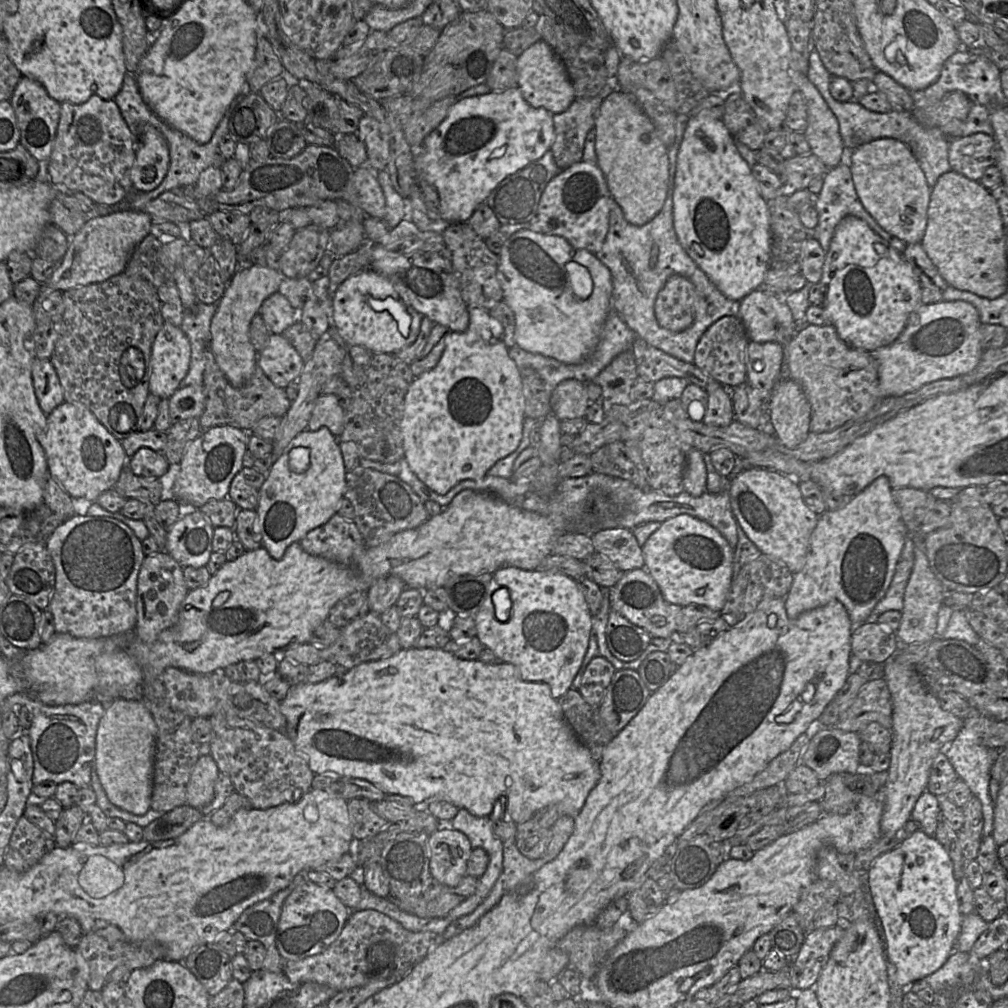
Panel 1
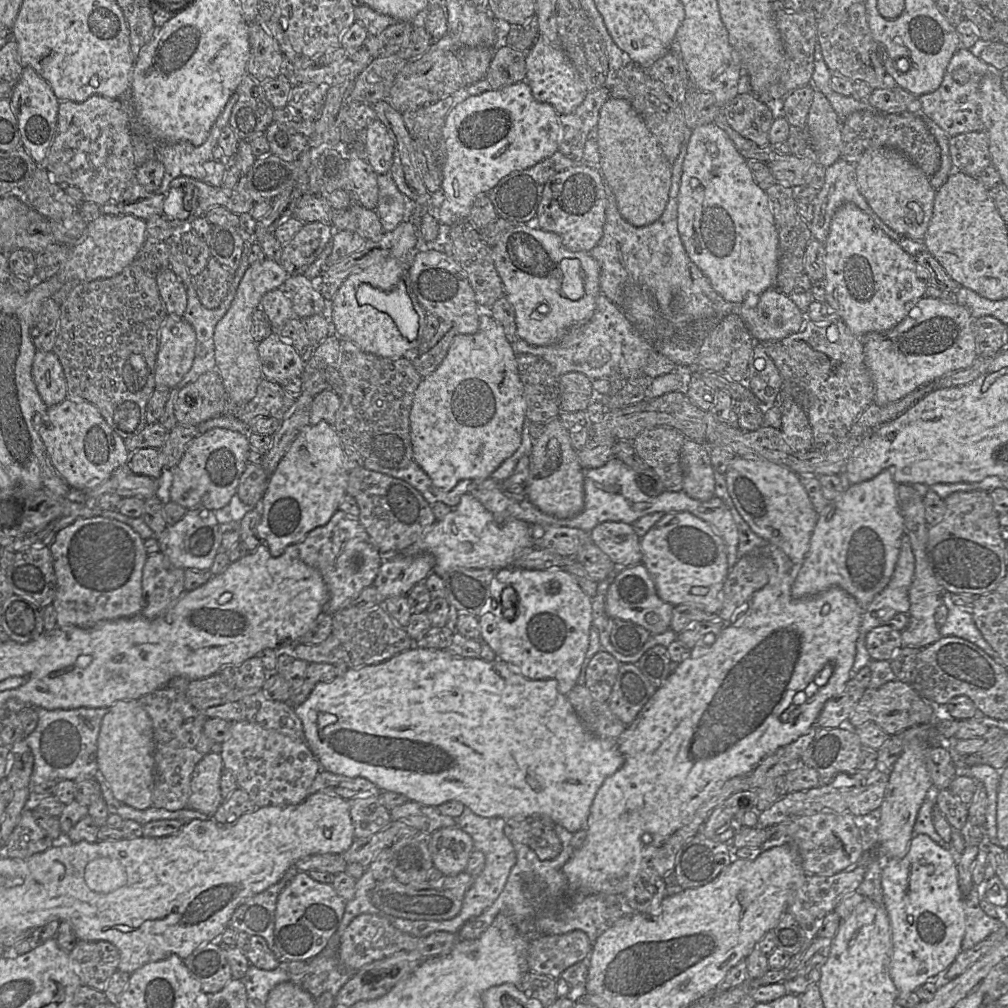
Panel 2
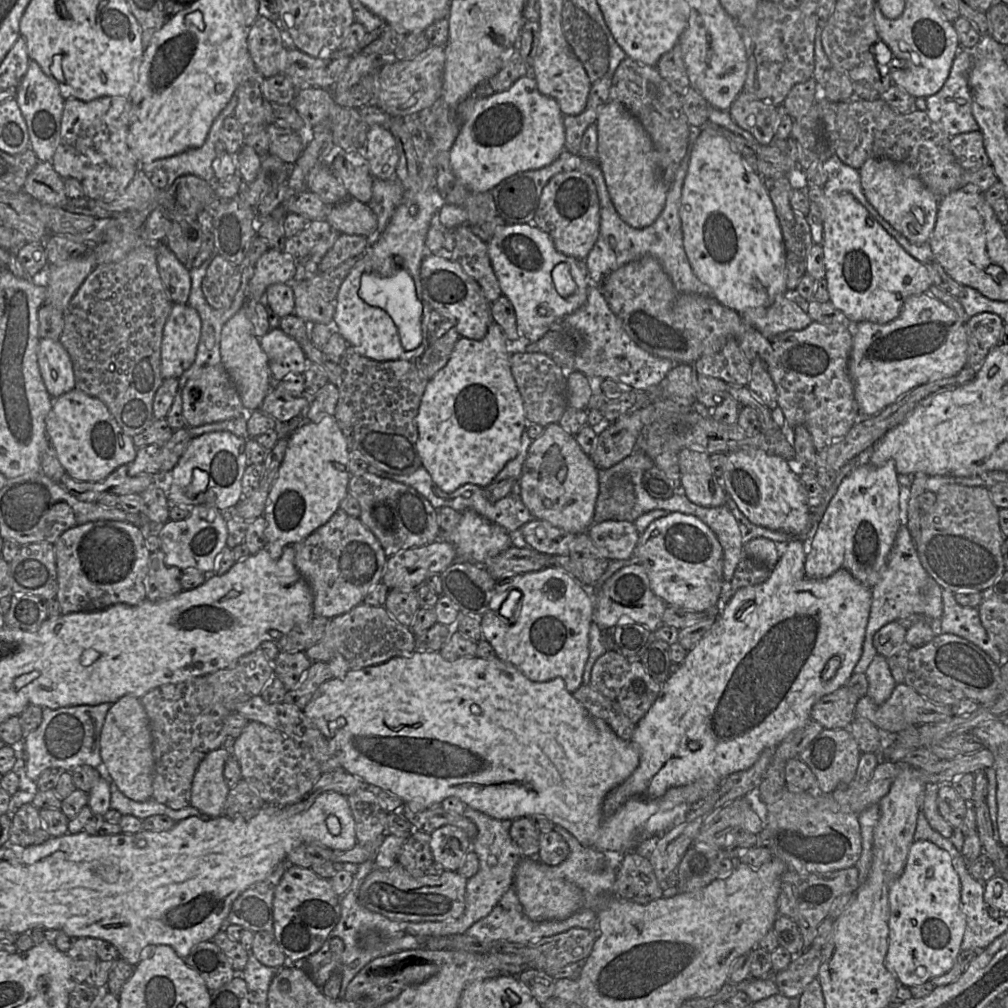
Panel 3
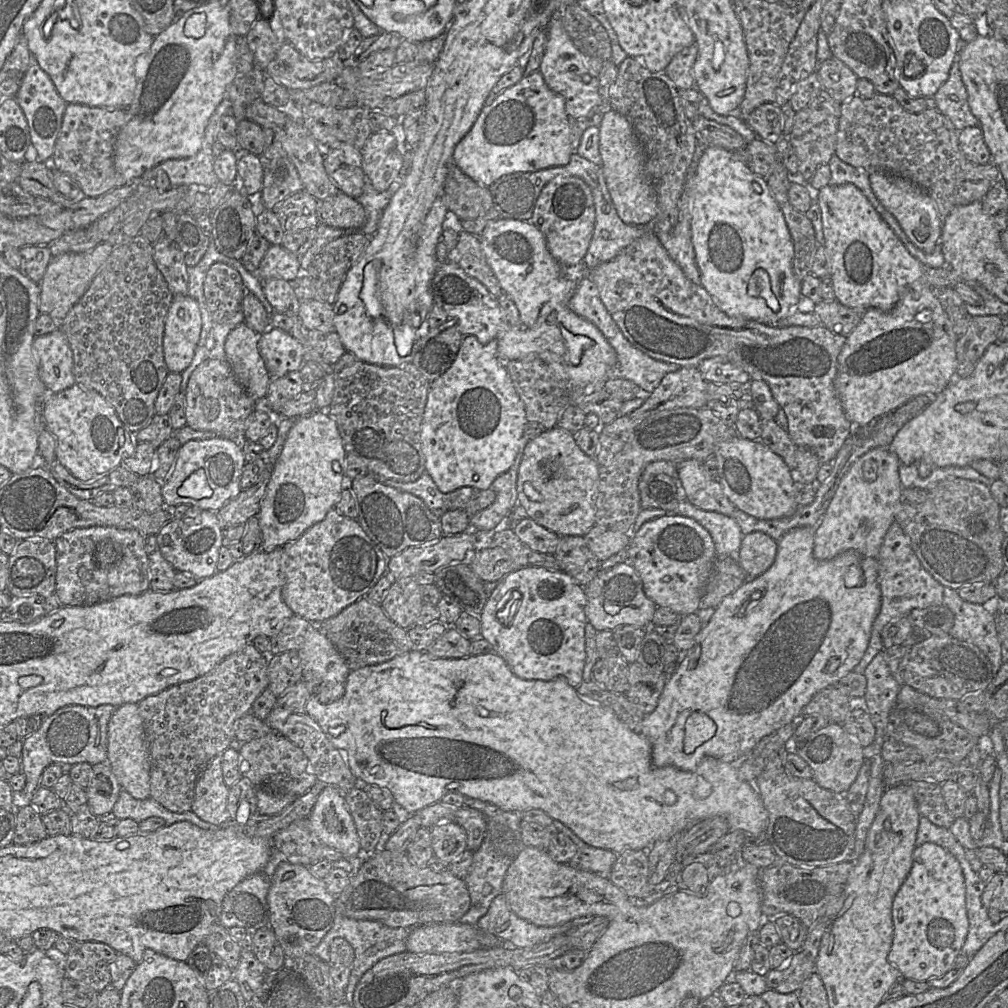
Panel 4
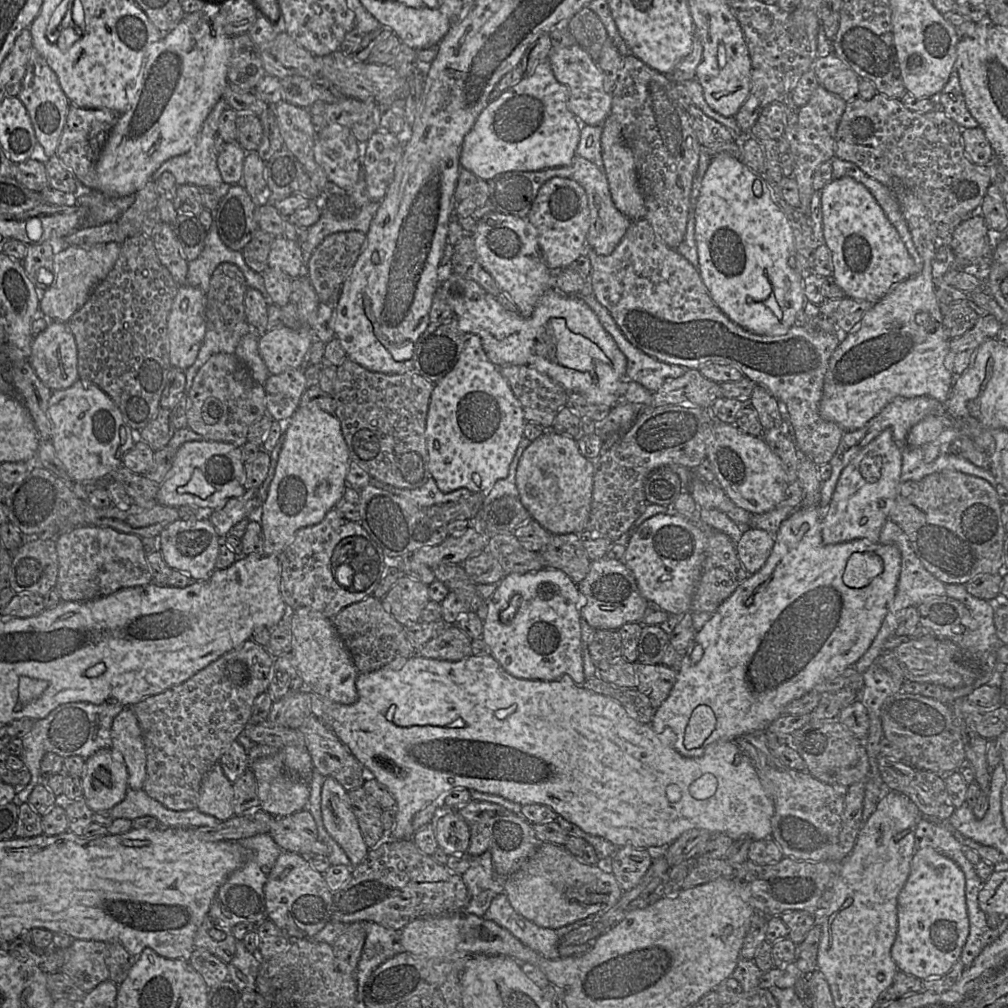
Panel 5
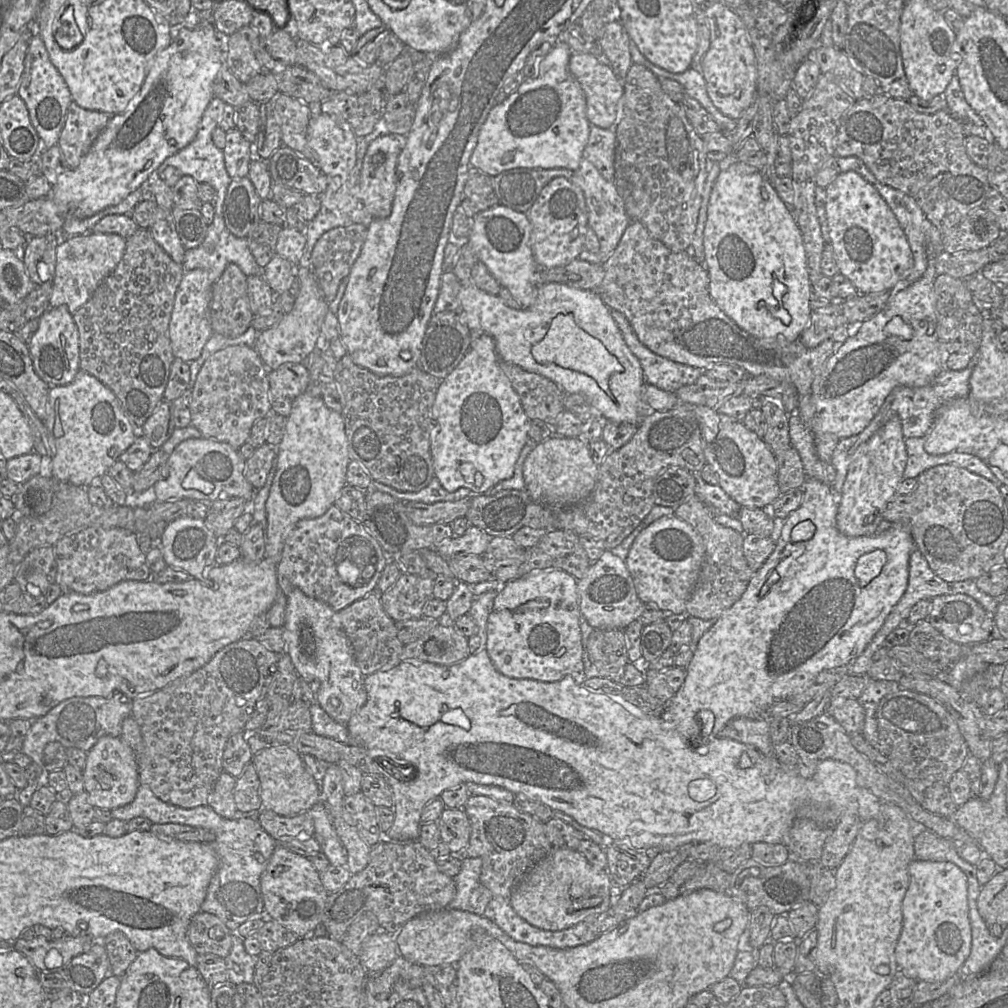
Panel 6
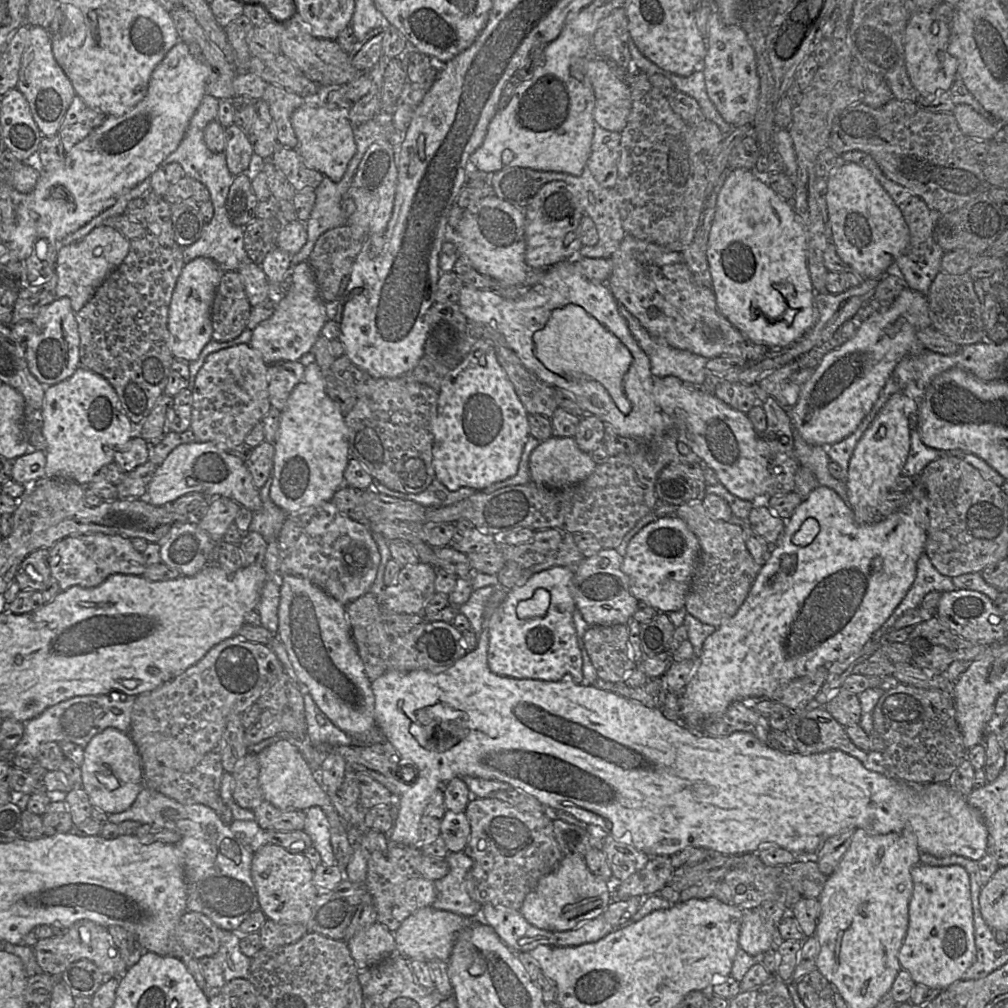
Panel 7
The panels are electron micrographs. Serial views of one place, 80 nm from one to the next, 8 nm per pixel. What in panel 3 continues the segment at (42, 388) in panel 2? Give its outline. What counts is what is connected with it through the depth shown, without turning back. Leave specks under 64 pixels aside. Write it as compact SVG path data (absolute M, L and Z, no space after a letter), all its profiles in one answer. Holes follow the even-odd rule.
M39 338L37 363L51 398L55 399L75 388L72 362L59 340Z

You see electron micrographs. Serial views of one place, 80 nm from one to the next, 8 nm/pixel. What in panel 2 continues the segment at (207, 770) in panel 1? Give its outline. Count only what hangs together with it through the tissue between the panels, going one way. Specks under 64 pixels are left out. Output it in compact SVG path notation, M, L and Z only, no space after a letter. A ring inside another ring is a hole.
M209 752L198 762L191 778L189 809L212 818L222 803L220 780L223 768L221 754L216 752Z

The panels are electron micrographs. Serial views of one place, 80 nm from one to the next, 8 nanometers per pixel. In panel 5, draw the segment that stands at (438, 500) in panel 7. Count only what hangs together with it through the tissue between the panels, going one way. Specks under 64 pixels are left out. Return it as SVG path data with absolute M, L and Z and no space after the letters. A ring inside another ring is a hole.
M432 476L429 477L424 485L415 489L398 488L372 477L370 479L370 484L395 495L399 495L420 507L456 502L460 499L465 499L472 494L467 488L459 488L450 493L443 493L439 490L436 481Z

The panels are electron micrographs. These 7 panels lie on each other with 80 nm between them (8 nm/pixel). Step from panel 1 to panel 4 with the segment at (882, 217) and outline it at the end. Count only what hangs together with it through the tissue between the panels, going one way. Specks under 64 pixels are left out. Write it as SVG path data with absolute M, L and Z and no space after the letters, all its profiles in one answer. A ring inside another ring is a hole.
M885 172L869 173L870 186L879 202L898 221L908 239L931 253L941 236L941 218L930 196L912 181Z

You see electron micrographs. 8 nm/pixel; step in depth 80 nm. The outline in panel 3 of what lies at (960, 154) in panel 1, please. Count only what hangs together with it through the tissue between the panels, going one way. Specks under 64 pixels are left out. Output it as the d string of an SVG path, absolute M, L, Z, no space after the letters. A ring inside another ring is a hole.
M980 130L951 137L950 149L959 165L966 170L976 171L990 164Z

